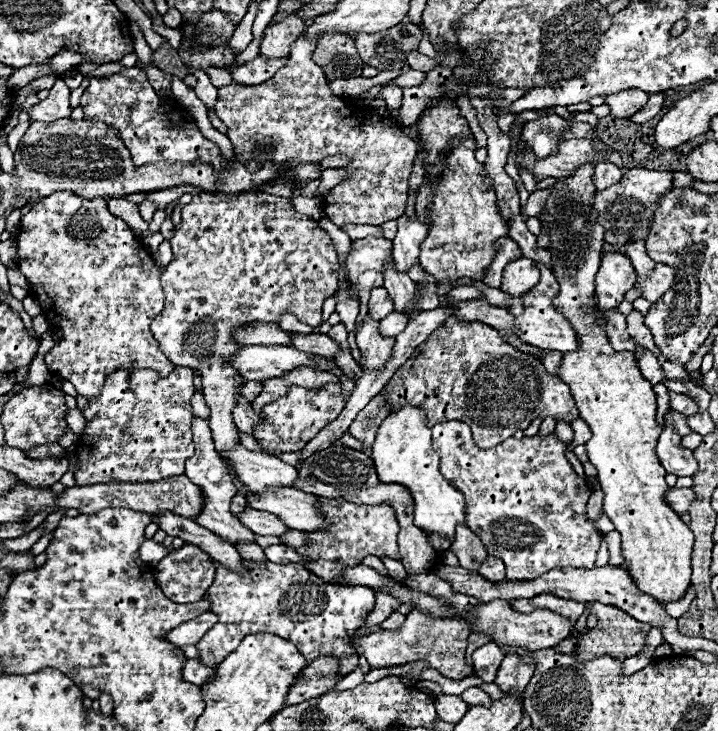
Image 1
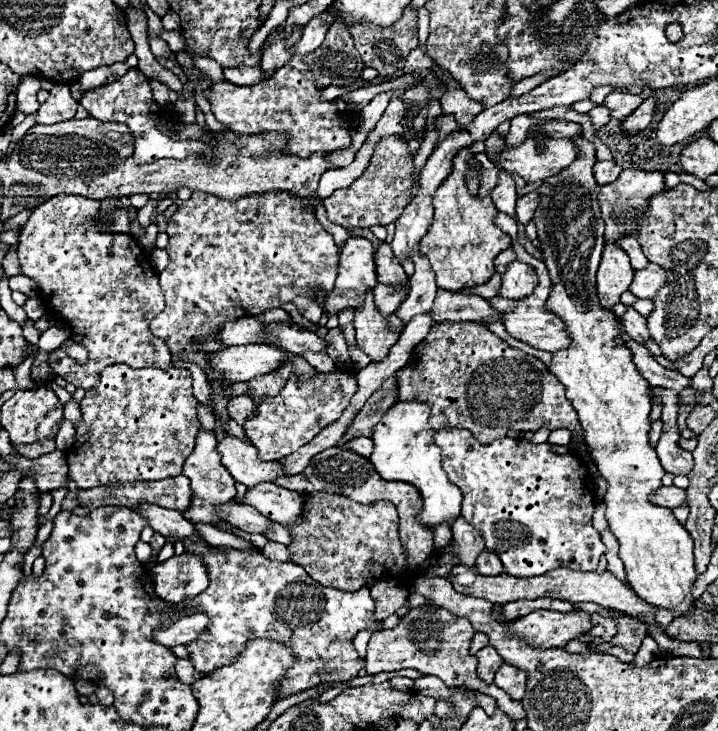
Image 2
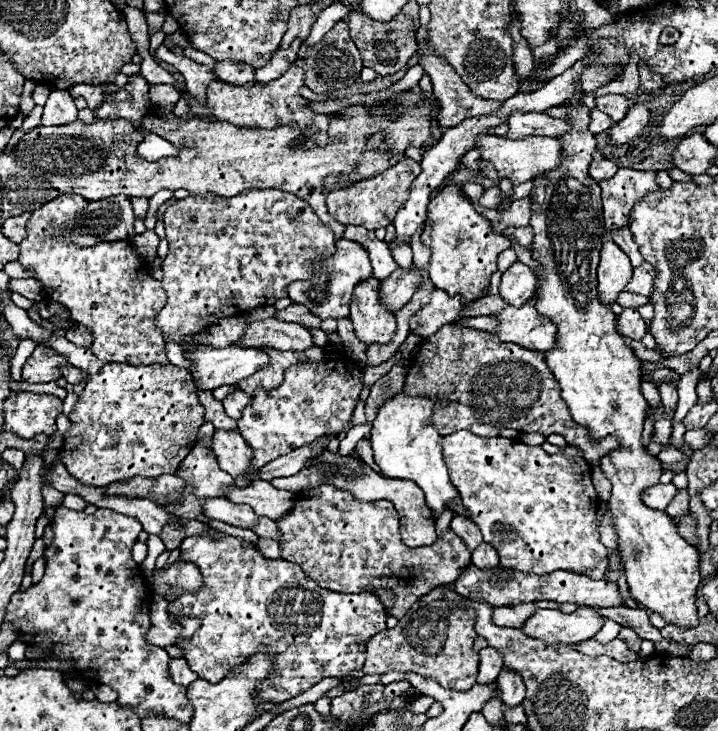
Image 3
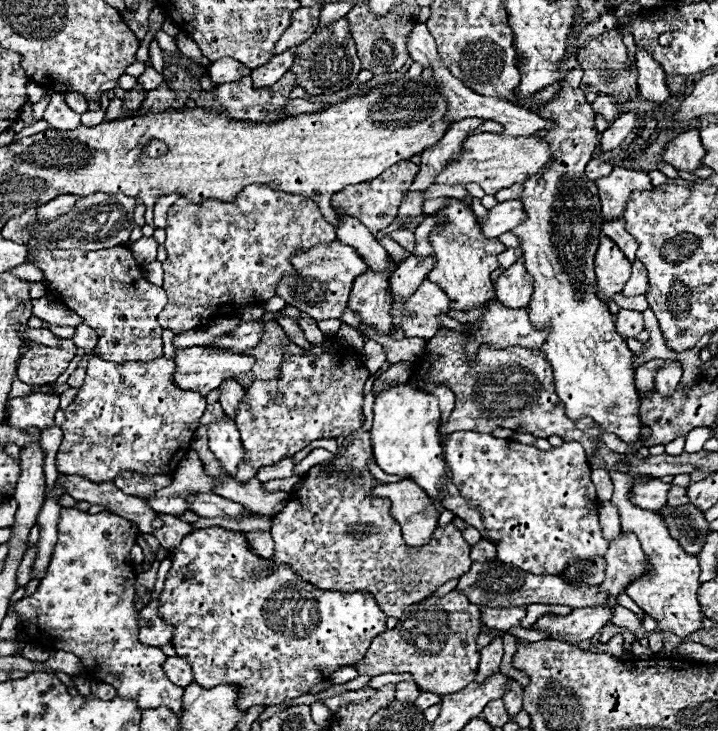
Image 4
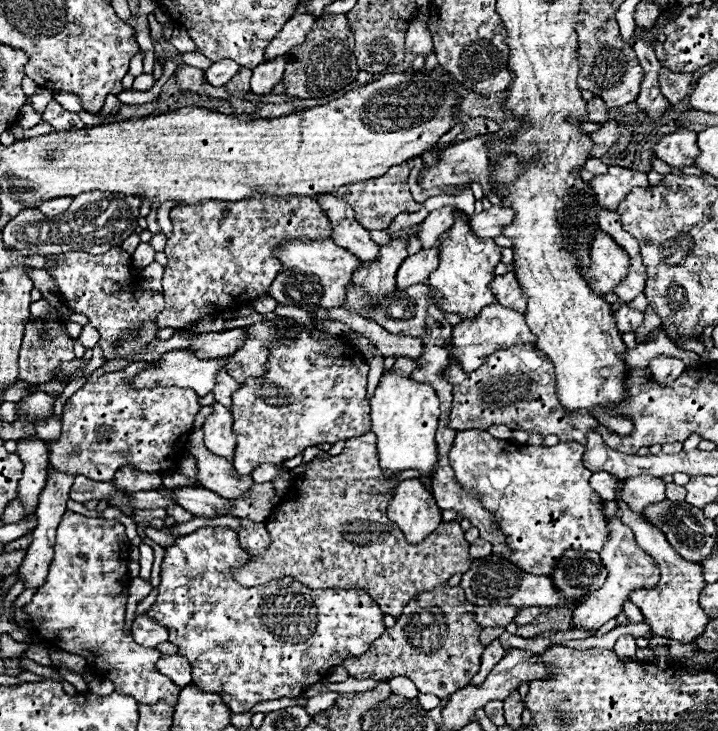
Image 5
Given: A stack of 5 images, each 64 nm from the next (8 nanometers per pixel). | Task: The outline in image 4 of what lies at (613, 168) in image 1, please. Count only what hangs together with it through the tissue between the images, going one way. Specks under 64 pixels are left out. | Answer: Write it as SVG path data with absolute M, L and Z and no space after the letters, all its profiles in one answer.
M592 158L588 168L586 168L586 176L590 180L596 180L596 178L602 178L602 176L608 176L612 172L612 168L614 168L612 164L608 164L608 162L600 160L600 158Z

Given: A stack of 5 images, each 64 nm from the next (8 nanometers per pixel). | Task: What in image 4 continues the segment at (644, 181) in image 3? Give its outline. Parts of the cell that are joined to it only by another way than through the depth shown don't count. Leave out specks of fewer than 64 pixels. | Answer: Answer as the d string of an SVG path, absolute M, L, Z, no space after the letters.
M614 168L610 176L598 178L596 184L600 194L602 214L606 220L622 218L622 212L626 210L626 200L630 200L630 194L634 190L652 188L652 180L646 172L636 172L626 168Z

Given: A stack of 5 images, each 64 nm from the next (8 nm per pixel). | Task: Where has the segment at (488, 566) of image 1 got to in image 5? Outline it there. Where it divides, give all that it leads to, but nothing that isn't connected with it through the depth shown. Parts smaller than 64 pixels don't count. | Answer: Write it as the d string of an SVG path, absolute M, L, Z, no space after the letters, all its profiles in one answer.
M478 538L472 546L470 546L470 558L476 560L476 558L482 558L482 556L490 556L492 554L492 544Z

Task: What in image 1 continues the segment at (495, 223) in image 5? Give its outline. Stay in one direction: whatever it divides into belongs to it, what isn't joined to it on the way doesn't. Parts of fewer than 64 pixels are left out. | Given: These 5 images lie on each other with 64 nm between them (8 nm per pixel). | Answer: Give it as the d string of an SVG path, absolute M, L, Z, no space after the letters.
M546 188L546 190L536 190L534 194L530 194L528 202L522 206L522 216L524 216L524 220L526 220L528 216L540 216L540 214L544 212L544 204L546 204L548 196L550 196L550 188Z

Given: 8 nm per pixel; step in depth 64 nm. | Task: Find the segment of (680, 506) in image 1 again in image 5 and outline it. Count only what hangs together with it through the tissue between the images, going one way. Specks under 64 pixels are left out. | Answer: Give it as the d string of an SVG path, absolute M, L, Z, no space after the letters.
M642 474L642 476L632 476L626 480L622 488L622 500L634 510L642 512L650 504L662 502L666 498L666 484L660 478Z

